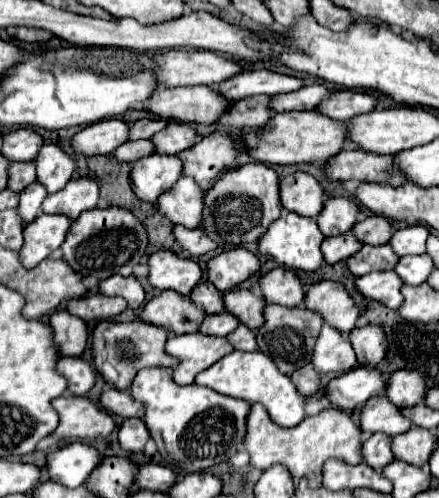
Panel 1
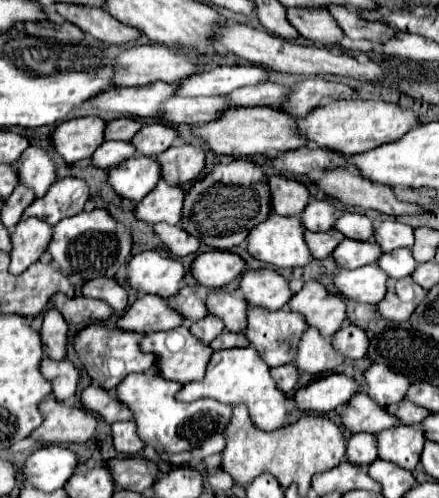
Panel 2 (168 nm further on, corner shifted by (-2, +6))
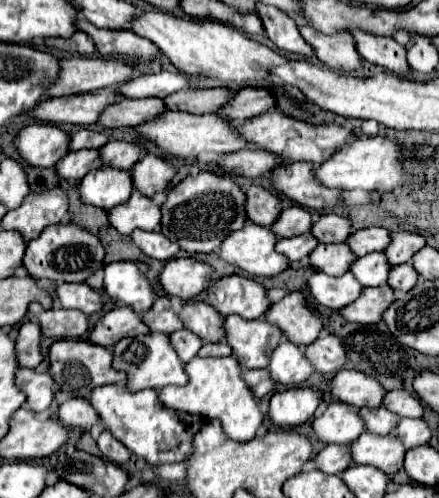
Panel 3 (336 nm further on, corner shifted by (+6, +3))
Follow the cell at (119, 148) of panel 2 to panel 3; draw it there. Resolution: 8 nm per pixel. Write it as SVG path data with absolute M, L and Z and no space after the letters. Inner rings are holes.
M84 148L76 152L68 152L64 160L56 164L56 172L62 180L82 180L88 172L102 168L102 156L98 148Z

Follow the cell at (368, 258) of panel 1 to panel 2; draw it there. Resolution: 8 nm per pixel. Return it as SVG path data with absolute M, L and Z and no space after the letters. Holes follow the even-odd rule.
M344 239L334 251L332 257L338 267L342 269L356 269L362 265L376 263L380 259L380 247L370 239L370 241L352 241Z

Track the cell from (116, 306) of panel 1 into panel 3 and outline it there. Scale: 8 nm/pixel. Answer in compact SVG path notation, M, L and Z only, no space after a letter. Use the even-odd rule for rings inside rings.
M54 306L38 314L42 334L48 338L82 338L88 332L88 316L80 310Z

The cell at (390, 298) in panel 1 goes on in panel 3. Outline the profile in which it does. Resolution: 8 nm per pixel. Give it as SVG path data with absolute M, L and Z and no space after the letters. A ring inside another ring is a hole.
M316 272L308 280L308 288L310 288L312 296L322 306L336 308L336 310L352 304L360 296L360 292L364 290L364 286L356 280L356 276L352 276L352 272L346 272L340 278L332 278L322 272Z

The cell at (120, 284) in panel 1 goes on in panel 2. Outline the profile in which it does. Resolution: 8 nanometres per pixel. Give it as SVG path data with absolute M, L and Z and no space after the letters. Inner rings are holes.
M90 279L82 287L84 297L106 301L114 311L124 311L128 303L128 293L114 279Z

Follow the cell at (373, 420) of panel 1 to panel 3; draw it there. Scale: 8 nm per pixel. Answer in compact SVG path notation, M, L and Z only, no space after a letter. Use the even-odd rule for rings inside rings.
M340 402L328 404L324 414L312 422L316 436L326 444L352 444L364 432L356 408Z

